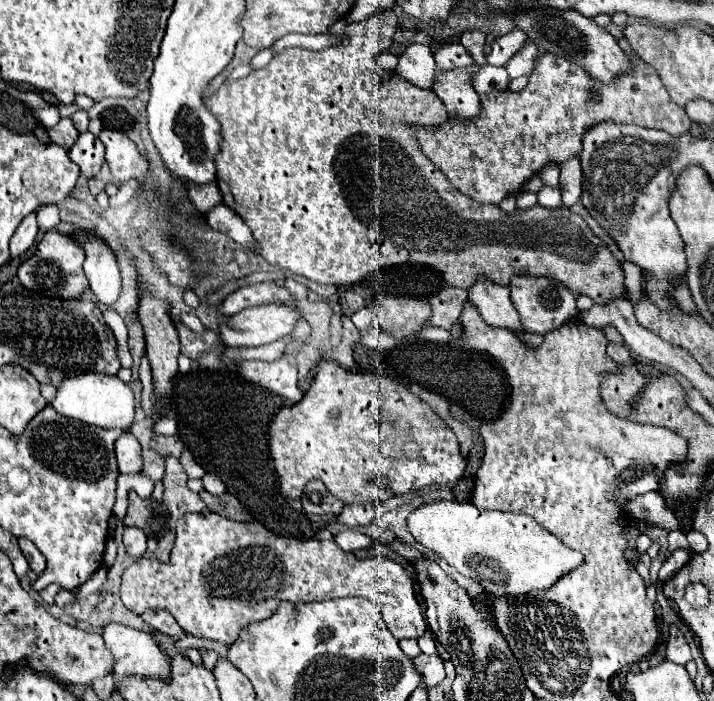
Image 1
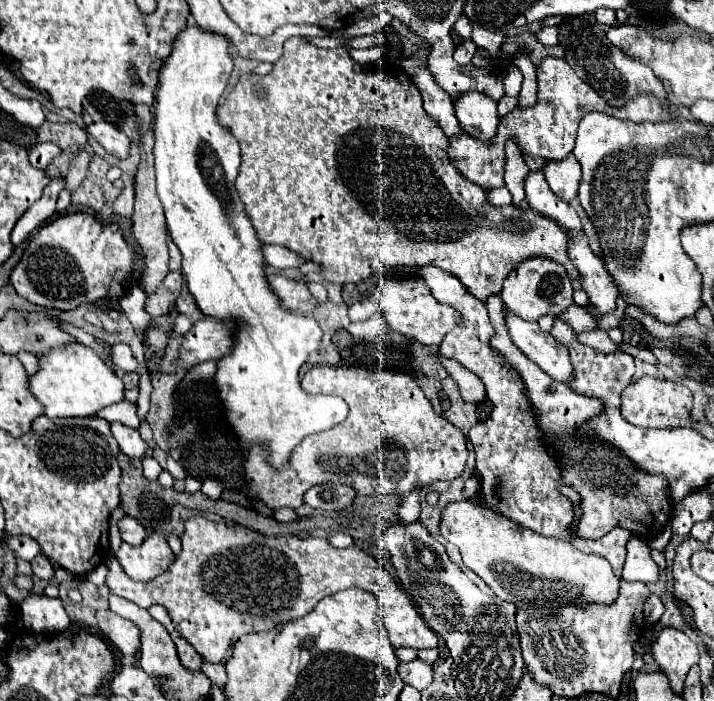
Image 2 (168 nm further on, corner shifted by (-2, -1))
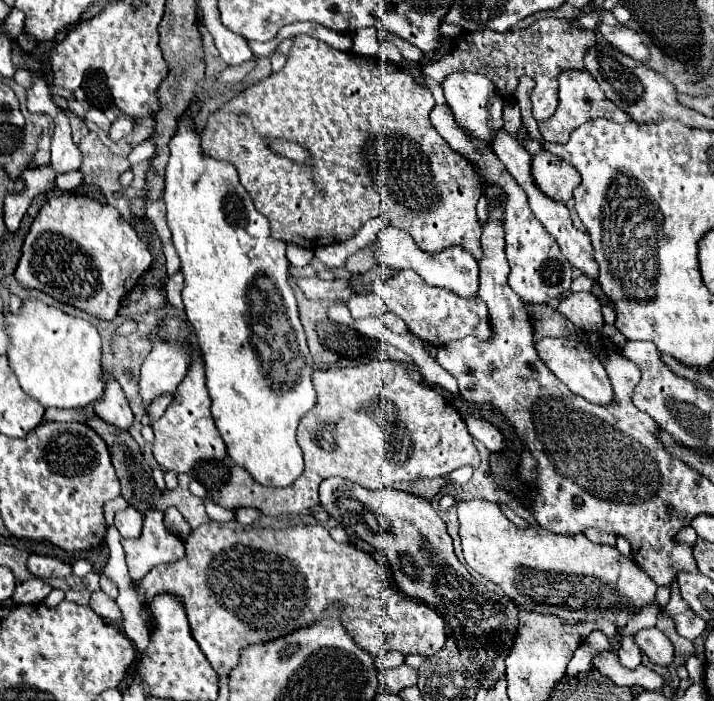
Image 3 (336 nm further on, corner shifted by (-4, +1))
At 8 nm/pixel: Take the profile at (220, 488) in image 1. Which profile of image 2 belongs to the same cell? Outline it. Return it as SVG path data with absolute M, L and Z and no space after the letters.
M206 477L206 479L202 479L202 493L208 495L210 499L220 499L220 495L222 495L222 483L216 481L216 479Z

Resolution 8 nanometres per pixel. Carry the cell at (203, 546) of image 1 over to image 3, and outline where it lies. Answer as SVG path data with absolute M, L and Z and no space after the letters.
M206 523L188 535L184 559L154 567L136 585L136 591L142 603L150 601L158 593L174 593L182 599L192 635L220 677L230 675L230 671L238 665L240 651L244 647L272 641L308 627L320 621L322 613L334 603L342 603L346 609L350 609L350 613L356 613L356 627L346 627L346 631L356 645L360 645L364 651L370 651L374 657L380 657L388 651L400 651L402 655L418 653L428 657L436 655L446 641L446 623L432 607L400 593L392 579L388 579L384 567L378 565L372 555L348 543L336 543L322 525L298 525L280 531L230 531L216 523Z

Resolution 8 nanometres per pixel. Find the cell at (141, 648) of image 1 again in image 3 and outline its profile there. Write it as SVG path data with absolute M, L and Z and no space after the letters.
M94 591L90 595L90 607L106 621L110 623L120 623L122 621L122 615L120 615L120 609L116 605L116 601L112 601L108 595L104 595L104 591Z

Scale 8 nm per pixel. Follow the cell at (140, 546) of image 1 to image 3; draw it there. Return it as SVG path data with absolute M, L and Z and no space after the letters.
M126 507L122 511L116 511L114 525L122 537L136 539L142 531L142 513L138 513L134 507Z

